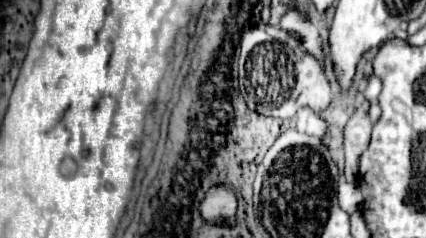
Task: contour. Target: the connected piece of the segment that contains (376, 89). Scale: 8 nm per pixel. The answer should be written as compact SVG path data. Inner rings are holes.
M370 75L370 77L368 77L368 85L366 85L364 93L362 93L364 99L366 99L366 101L374 101L374 99L378 97L378 93L380 93L380 87L382 87L380 79L374 77L374 75Z

